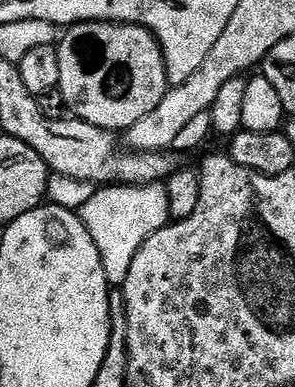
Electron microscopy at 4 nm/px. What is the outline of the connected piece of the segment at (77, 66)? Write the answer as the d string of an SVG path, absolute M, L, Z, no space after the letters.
M76 23L62 32L57 44L61 57L59 92L65 97L70 114L106 131L126 132L141 117L149 117L169 89L163 51L149 31L132 23Z

